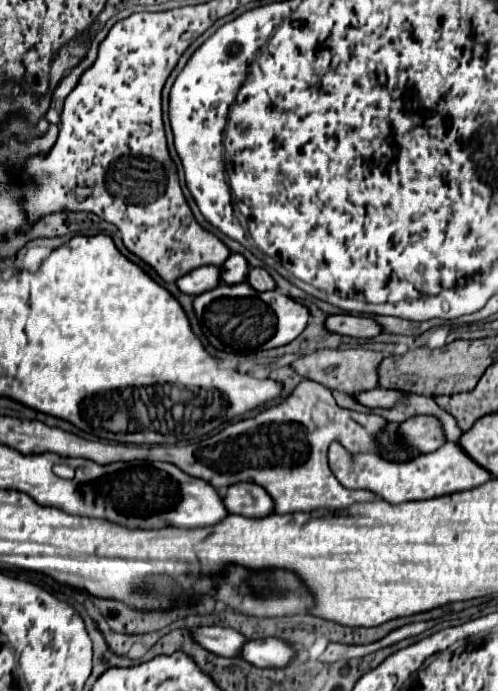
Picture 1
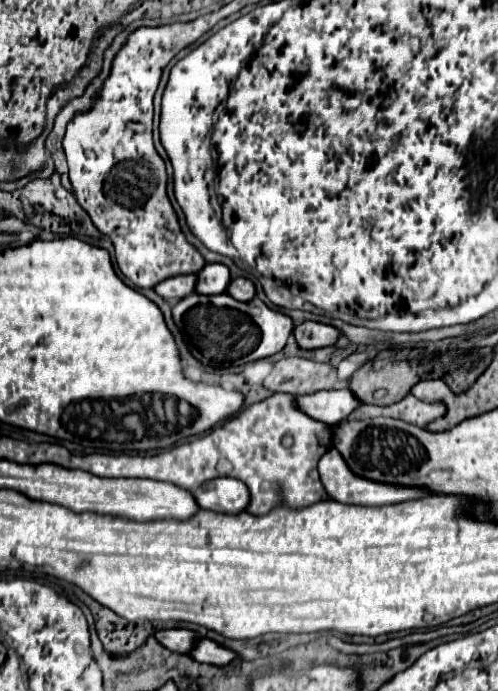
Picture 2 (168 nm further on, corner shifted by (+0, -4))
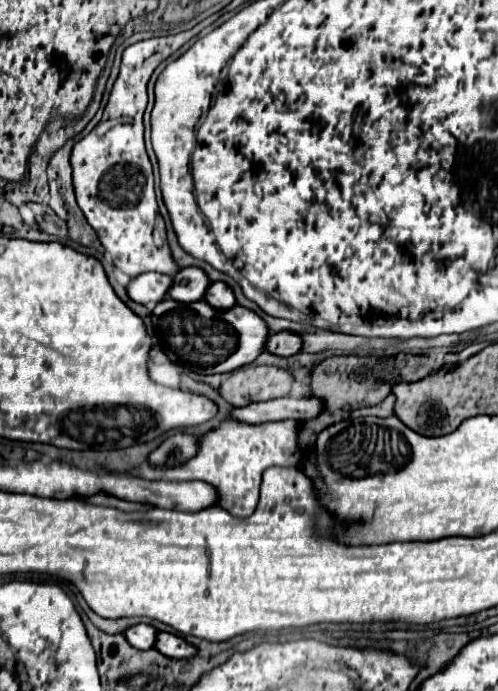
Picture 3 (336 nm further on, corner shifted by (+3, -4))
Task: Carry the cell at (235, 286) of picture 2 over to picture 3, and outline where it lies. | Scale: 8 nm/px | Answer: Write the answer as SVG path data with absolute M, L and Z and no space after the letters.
M221 281L211 283L211 285L207 287L203 299L205 299L211 307L215 307L215 309L219 309L219 311L227 311L227 309L231 309L231 307L235 305L233 291L231 291L225 283L221 283Z

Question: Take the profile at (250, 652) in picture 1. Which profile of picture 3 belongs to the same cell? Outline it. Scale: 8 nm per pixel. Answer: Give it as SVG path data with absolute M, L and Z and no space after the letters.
M163 631L157 633L153 649L157 649L159 653L163 653L167 657L175 657L175 659L185 659L185 657L197 655L197 649L193 645L189 645L183 637L173 635L173 633L163 633Z

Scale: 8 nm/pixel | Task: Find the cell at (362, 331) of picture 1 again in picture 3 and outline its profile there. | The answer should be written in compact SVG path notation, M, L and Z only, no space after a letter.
M281 331L281 333L273 333L267 337L265 343L265 351L279 355L279 357L291 357L295 353L299 353L299 337L291 335L291 331Z

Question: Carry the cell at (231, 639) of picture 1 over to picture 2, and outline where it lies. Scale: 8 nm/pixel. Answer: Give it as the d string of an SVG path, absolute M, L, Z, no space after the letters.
M162 629L156 633L156 639L176 653L190 653L196 647L196 641L200 639L198 633L190 629Z

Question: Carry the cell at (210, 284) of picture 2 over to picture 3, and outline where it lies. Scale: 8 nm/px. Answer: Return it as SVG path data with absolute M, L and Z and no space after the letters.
M185 267L179 269L173 277L173 285L169 287L167 295L179 303L195 303L203 299L205 291L209 287L207 275L197 267Z

